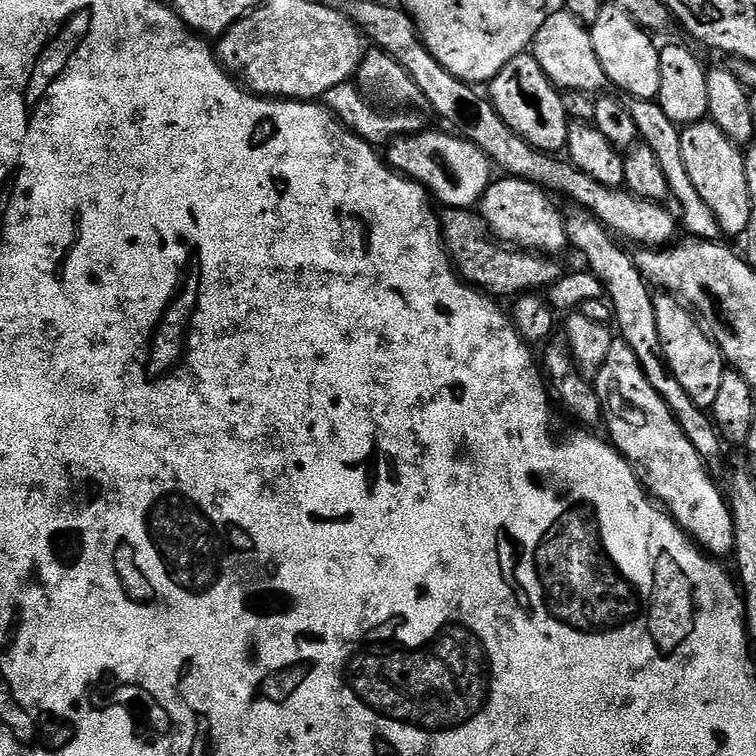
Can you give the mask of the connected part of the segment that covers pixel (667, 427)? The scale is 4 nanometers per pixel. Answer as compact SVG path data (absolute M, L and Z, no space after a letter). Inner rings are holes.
M619 338L613 339L610 354L602 364L602 370L594 377L596 393L600 399L603 427L608 427L607 439L613 448L624 455L634 474L640 479L640 484L653 500L659 502L666 509L669 516L676 521L676 525L703 551L713 558L731 557L736 550L736 535L732 521L732 509L725 493L720 492L717 481L708 467L702 462L698 450L690 446L690 438L682 434L682 426L674 422L674 414L670 414L670 406L662 402L658 390L646 382L646 374L642 374L642 366L638 358L634 358L634 350L626 346L626 342Z

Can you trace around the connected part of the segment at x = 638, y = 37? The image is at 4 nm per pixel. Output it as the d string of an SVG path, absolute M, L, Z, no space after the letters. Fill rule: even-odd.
M608 2L601 7L598 22L590 25L590 31L594 42L594 54L598 54L598 62L602 62L602 70L609 85L617 84L625 92L625 97L634 100L656 100L660 95L660 48L652 41L655 39L648 29L638 26L638 22L634 22L630 14Z

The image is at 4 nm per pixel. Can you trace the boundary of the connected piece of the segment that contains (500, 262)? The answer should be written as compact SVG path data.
M444 208L442 212L444 247L460 274L460 278L474 288L493 297L517 298L524 293L547 290L560 281L566 272L559 259L548 254L537 254L522 248L509 246L496 239L479 211L471 208Z

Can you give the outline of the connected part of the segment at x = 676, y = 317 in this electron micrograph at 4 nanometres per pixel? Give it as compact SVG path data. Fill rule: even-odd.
M657 295L654 299L654 315L658 318L658 338L662 338L664 361L670 366L674 378L678 378L682 390L690 394L694 406L712 409L714 398L718 398L722 374L726 371L726 361L720 347L711 340L695 315L674 296Z

